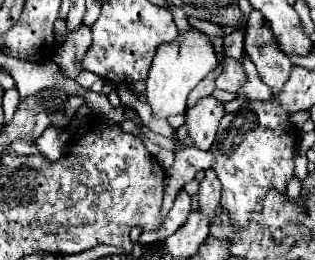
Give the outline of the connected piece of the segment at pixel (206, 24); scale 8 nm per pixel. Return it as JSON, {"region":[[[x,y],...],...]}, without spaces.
{"region":[[[190,17],[188,19],[196,29],[200,29],[200,31],[204,31],[206,35],[216,35],[216,37],[224,37],[224,31],[222,31],[222,27],[218,25],[218,23],[212,23],[212,21],[200,21],[200,19],[194,19],[194,17]]]}

